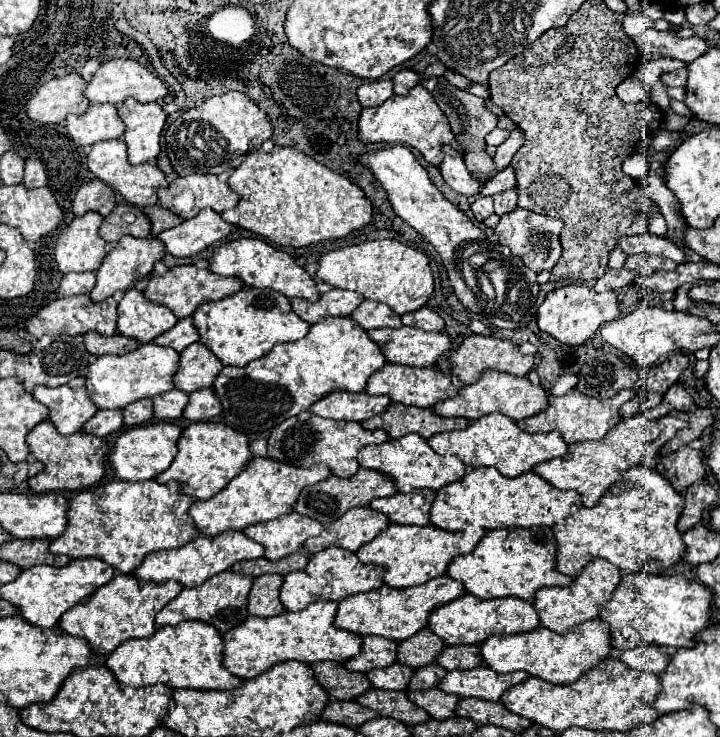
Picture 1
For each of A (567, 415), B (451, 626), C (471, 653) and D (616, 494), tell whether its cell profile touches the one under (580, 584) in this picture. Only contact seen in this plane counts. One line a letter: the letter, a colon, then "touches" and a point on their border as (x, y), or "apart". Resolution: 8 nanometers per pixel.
A: apart
B: touches (536, 612)
C: apart
D: touches (603, 559)

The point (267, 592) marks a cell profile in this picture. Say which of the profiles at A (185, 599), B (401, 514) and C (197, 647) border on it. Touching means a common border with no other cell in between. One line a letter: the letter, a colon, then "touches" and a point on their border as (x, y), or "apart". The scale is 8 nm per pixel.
A: touches (247, 596)
B: apart
C: apart

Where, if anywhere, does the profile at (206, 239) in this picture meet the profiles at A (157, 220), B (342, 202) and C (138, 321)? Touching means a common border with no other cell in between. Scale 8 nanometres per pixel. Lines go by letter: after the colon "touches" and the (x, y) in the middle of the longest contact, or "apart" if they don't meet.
A: touches (168, 228)
B: touches (226, 221)
C: apart

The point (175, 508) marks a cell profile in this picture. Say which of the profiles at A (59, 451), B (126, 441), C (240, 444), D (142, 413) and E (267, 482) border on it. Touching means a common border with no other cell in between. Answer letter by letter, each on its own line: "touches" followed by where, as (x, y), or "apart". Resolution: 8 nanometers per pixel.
A: touches (87, 488)
B: touches (134, 481)
C: touches (179, 487)
D: apart
E: touches (191, 517)

